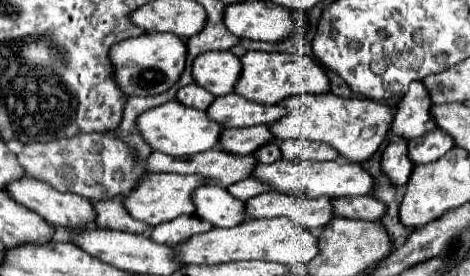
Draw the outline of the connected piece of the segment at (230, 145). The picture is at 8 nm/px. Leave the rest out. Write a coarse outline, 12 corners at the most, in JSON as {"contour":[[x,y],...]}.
{"contour":[[268,126],[228,128],[220,144],[232,154],[254,154],[274,134]]}

